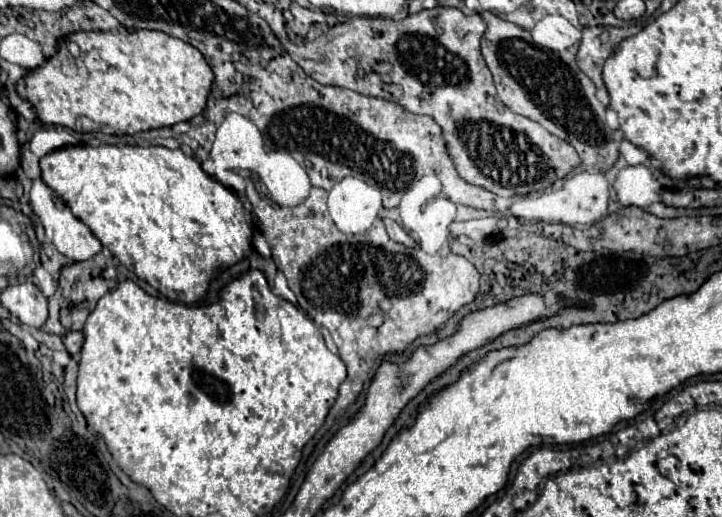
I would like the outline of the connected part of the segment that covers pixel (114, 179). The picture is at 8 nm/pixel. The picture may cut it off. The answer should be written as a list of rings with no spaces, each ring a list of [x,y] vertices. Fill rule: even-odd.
[[[69,146],[53,150],[39,160],[43,182],[65,200],[73,216],[79,218],[95,238],[125,268],[159,290],[165,298],[195,304],[205,298],[209,280],[219,268],[231,266],[251,254],[251,236],[255,232],[253,214],[225,186],[211,180],[193,156],[185,156],[181,148],[169,150],[161,146]]]

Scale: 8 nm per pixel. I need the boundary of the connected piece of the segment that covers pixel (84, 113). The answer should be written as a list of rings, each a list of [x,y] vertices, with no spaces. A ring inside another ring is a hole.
[[[155,30],[73,32],[69,40],[81,50],[73,72],[65,72],[65,58],[51,56],[43,66],[29,70],[15,82],[17,94],[35,108],[41,122],[59,124],[73,132],[137,134],[189,122],[205,110],[213,72],[203,54],[187,42]],[[89,50],[99,50],[109,64],[107,72],[89,72],[85,68],[83,56]]]

